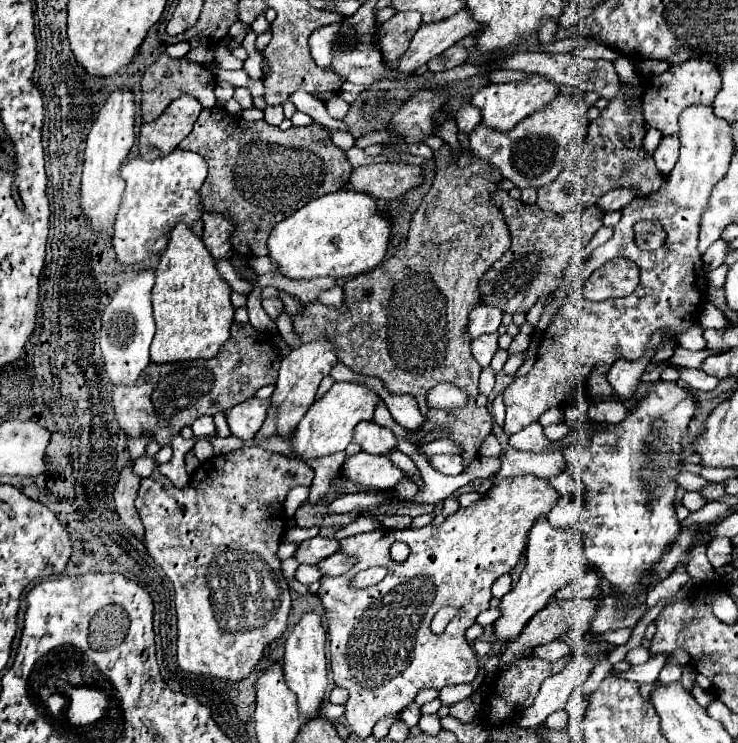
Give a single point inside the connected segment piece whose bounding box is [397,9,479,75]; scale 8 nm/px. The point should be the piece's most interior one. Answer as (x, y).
(430, 40)

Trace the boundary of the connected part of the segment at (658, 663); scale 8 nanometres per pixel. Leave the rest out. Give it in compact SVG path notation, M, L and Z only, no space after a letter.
M663 655L663 659L651 657L647 663L643 663L643 665L639 665L639 667L631 667L629 671L617 673L617 677L629 679L629 681L637 681L637 683L655 683L659 671L661 671L663 665L665 665L665 659L667 659L665 655Z

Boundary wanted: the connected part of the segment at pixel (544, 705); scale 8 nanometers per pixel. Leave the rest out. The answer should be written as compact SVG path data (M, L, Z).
M575 657L573 661L569 661L561 673L551 675L541 683L535 703L529 709L525 709L515 723L521 727L535 727L543 723L551 713L565 709L569 695L577 685L581 685L587 679L591 669L593 669L593 663L587 657Z

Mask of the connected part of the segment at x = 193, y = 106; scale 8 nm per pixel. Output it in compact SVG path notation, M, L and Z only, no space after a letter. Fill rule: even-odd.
M177 97L153 123L141 125L139 131L139 157L155 159L171 153L181 139L185 139L193 123L201 113L201 105L195 97Z

